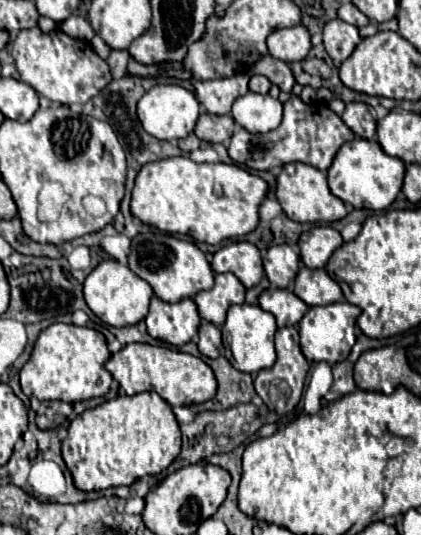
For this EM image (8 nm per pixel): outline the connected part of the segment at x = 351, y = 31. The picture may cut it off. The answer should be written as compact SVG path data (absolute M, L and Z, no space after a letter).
M338 18L330 20L324 26L324 48L336 66L354 52L354 48L360 44L360 40L362 38L358 34L358 28L352 24L346 24Z

